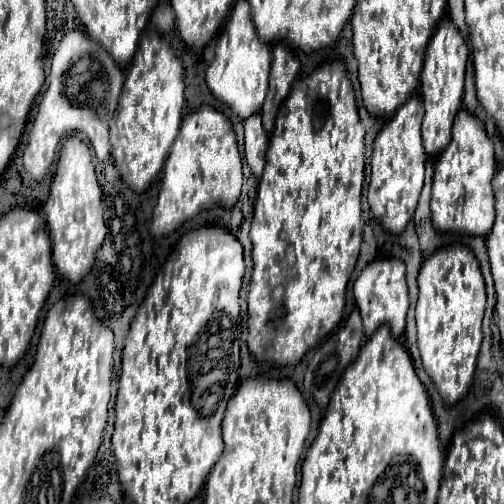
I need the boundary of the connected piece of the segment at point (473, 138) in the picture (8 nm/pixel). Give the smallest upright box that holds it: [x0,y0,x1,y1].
[431,109,495,237]

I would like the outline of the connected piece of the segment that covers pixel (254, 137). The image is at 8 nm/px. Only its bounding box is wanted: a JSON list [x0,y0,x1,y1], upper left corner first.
[245,115,267,179]

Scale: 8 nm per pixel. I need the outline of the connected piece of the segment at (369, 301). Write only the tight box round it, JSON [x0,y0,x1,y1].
[353,259,409,337]

